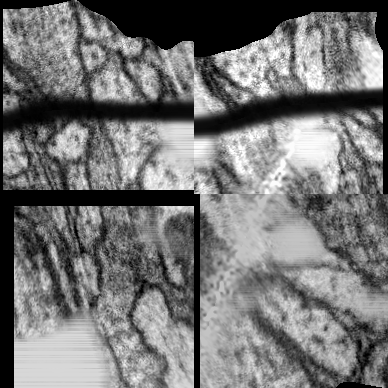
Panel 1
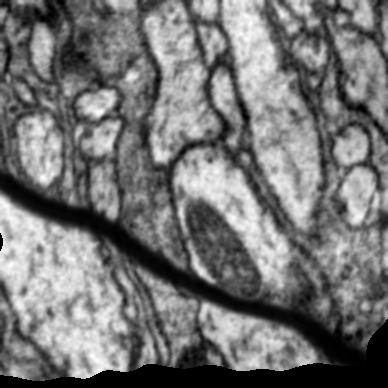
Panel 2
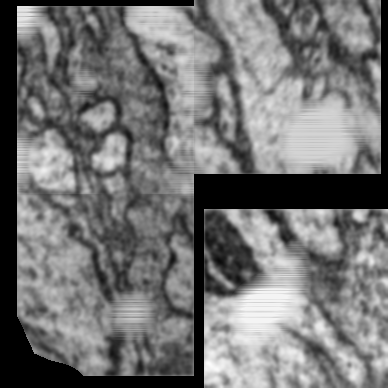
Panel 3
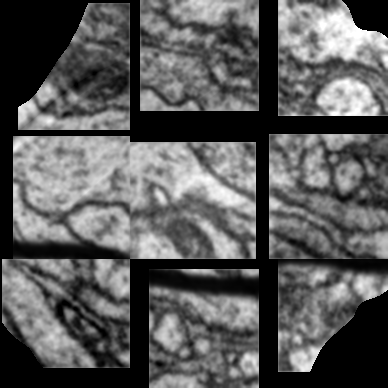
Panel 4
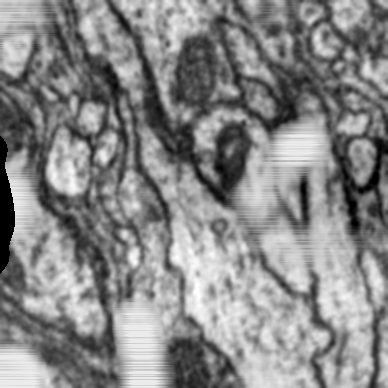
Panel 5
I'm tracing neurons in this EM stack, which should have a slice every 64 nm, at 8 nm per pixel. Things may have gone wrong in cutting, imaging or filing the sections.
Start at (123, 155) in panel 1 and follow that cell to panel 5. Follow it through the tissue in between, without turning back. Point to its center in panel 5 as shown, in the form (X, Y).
(179, 40)

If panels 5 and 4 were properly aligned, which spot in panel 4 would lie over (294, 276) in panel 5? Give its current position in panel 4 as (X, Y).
(96, 221)

